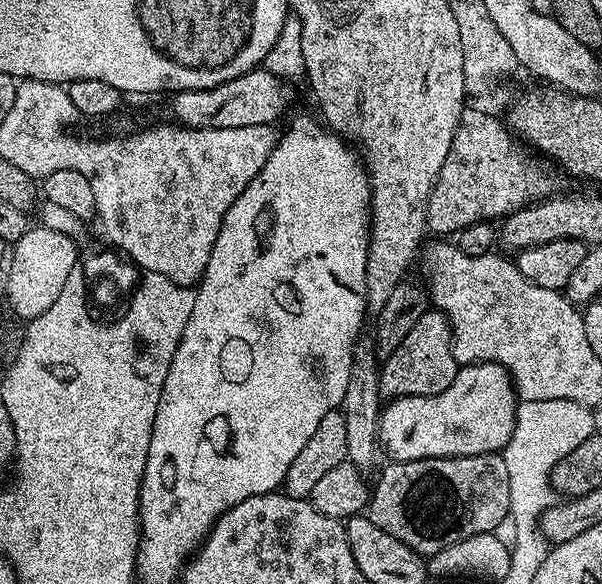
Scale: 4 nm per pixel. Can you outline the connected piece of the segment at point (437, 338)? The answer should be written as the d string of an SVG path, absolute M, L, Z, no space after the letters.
M427 311L384 358L380 366L381 392L389 399L434 397L436 393L442 393L451 387L451 379L455 379L458 368L453 354L453 331L449 327L449 320L442 313Z

